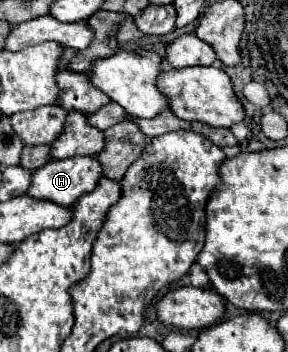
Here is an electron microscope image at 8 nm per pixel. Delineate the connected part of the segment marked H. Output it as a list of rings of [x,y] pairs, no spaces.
[[[72,156],[64,160],[50,160],[46,166],[40,166],[38,170],[32,172],[32,184],[28,188],[28,196],[38,198],[38,200],[50,200],[60,206],[72,206],[82,194],[92,192],[102,178],[102,168],[98,168],[96,158],[88,156]]]

